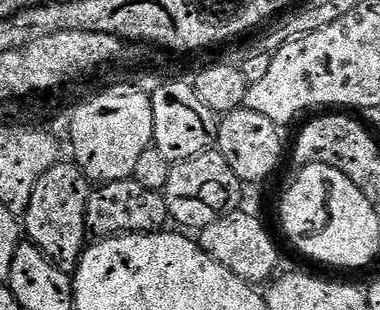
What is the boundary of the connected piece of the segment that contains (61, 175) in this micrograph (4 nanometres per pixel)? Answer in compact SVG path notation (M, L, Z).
M57 161L52 164L49 171L42 173L42 177L38 177L38 185L34 185L34 193L30 193L30 205L22 216L22 231L27 240L35 244L46 258L52 260L53 263L61 265L75 264L81 251L84 250L86 246L84 231L86 232L88 221L89 194L90 181L75 162L63 163L63 161Z

